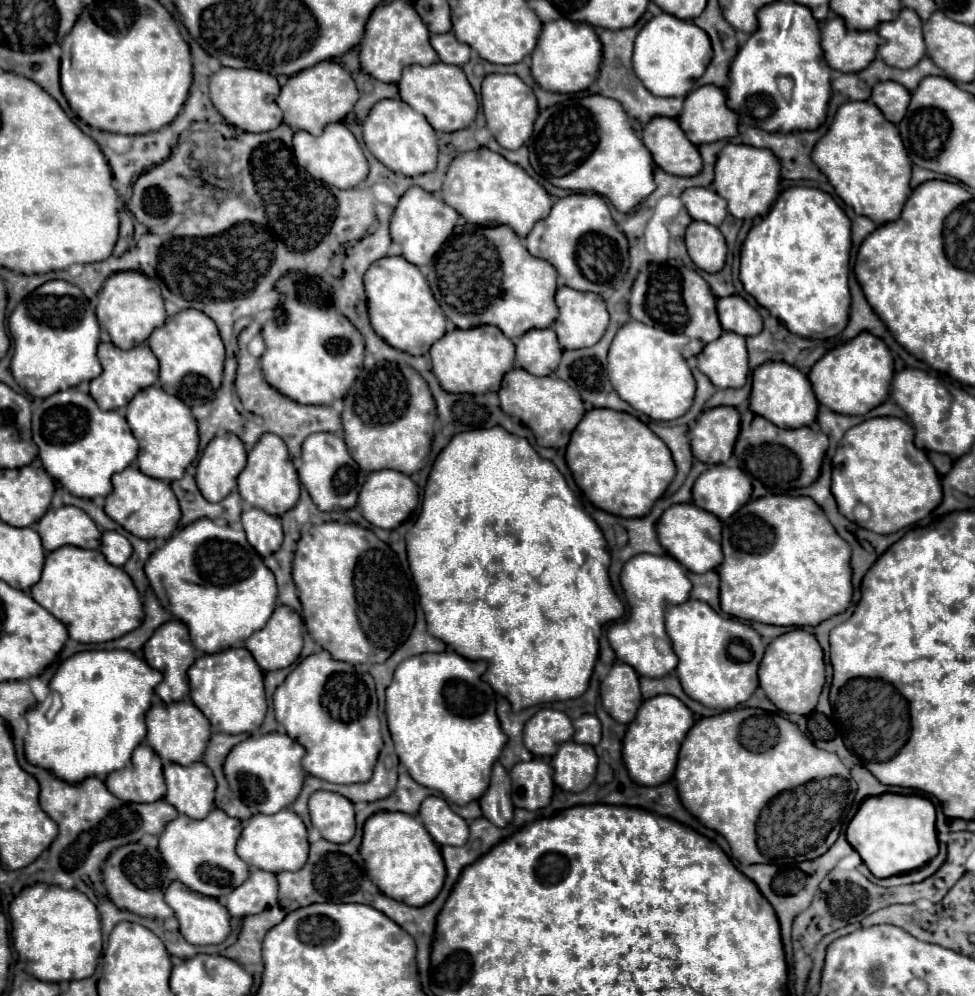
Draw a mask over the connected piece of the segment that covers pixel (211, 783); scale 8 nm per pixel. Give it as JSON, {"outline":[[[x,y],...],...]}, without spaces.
{"outline":[[[166,764],[164,778],[168,786],[164,800],[168,800],[168,804],[172,804],[180,814],[202,820],[214,808],[216,780],[206,764]]]}

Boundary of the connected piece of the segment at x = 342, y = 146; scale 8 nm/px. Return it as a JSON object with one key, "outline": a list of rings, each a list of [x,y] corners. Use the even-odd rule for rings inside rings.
{"outline":[[[342,122],[328,124],[320,136],[312,136],[308,132],[296,132],[294,134],[294,154],[296,154],[298,164],[304,170],[308,170],[316,180],[332,184],[342,190],[360,186],[368,176],[366,156],[358,140],[354,138],[354,134]]]}

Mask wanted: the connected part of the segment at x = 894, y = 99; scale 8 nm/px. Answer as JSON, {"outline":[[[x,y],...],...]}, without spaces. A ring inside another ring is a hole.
{"outline":[[[892,80],[878,82],[872,88],[872,102],[884,112],[888,120],[898,124],[904,118],[906,108],[910,104],[910,92],[902,84]]]}

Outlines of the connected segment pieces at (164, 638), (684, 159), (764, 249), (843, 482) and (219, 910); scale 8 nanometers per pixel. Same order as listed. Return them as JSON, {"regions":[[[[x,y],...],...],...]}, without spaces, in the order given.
{"regions":[[[[170,620],[166,624],[162,624],[152,638],[144,644],[144,658],[148,660],[148,664],[152,664],[152,668],[160,670],[164,680],[156,686],[156,694],[168,704],[168,702],[178,702],[184,700],[188,696],[188,668],[194,664],[196,656],[194,656],[194,646],[192,640],[188,636],[188,628],[186,624],[182,624],[180,620]]],[[[652,118],[642,130],[642,140],[652,152],[654,162],[664,172],[676,176],[696,176],[702,170],[698,146],[686,138],[676,118]]],[[[792,186],[784,190],[772,210],[754,224],[744,240],[740,254],[740,280],[744,290],[756,298],[758,304],[786,324],[786,328],[804,338],[826,340],[840,334],[848,324],[850,310],[850,218],[836,204],[836,200],[818,188]]],[[[870,418],[844,434],[844,442],[832,460],[832,494],[838,502],[838,510],[848,520],[852,520],[852,510],[858,502],[866,504],[872,512],[872,518],[866,522],[866,530],[876,534],[892,534],[926,518],[942,500],[940,478],[934,466],[928,456],[914,446],[912,426],[900,418]]],[[[172,882],[168,892],[164,894],[166,904],[176,912],[176,918],[180,922],[180,932],[190,944],[220,944],[230,934],[230,914],[226,906],[222,906],[216,898],[198,894],[184,886],[182,882]]]]}

